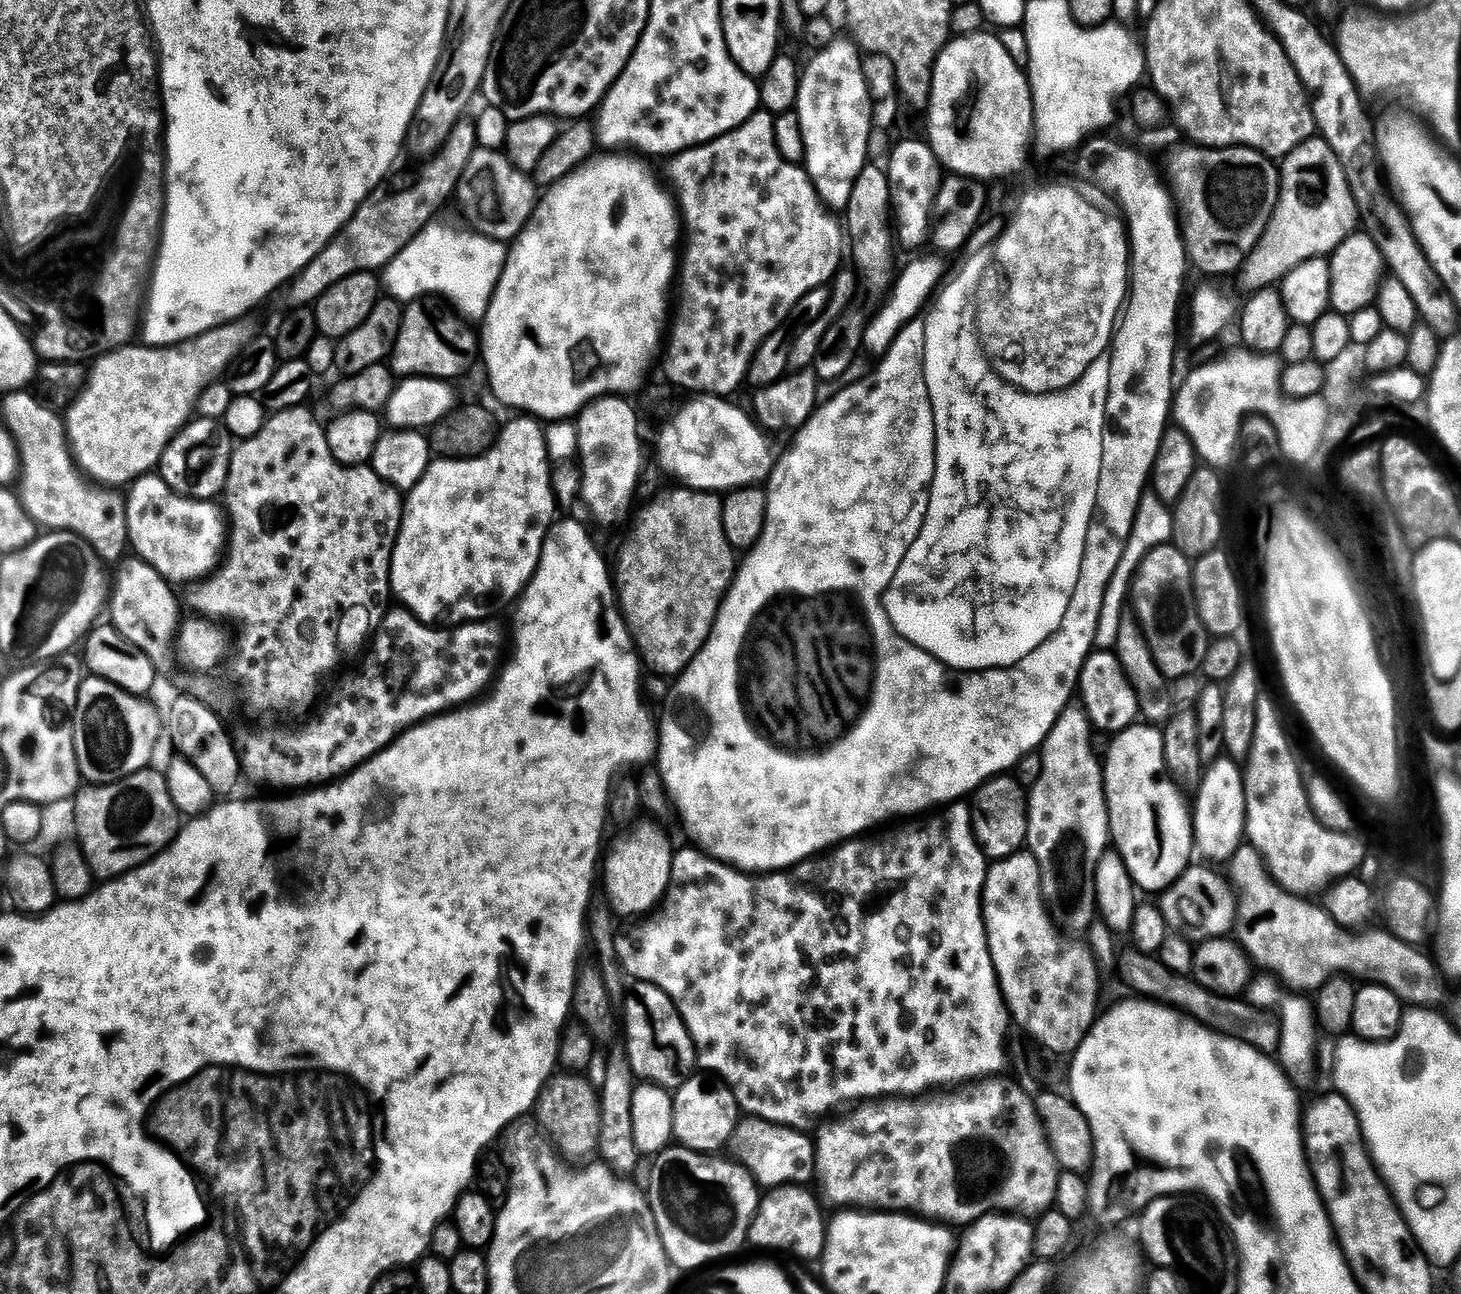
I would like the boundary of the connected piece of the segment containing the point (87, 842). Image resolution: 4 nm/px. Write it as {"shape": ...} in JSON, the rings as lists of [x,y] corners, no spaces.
{"shape":[[[152,771],[135,772],[132,776],[125,776],[123,779],[117,780],[116,783],[97,783],[95,786],[85,787],[75,797],[75,835],[80,836],[78,842],[84,856],[88,859],[93,877],[107,882],[116,879],[117,876],[125,876],[127,872],[141,868],[143,864],[167,850],[179,836],[182,827],[182,813],[176,808],[174,798],[171,796],[168,777],[163,771]]]}

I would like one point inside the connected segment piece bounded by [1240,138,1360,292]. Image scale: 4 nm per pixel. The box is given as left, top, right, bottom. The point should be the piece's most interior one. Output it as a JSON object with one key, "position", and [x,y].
{"position":[1316,213]}

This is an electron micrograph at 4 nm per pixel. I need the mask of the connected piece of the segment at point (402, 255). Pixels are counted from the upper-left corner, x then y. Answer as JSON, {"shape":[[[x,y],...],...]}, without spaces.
{"shape":[[[428,223],[388,264],[384,270],[385,289],[400,302],[445,296],[449,300],[445,301],[465,320],[483,321],[504,273],[510,255],[509,245],[475,230],[463,232],[460,228],[447,228],[438,223]]]}

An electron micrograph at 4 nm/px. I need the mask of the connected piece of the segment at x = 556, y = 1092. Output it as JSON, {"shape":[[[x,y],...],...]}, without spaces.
{"shape":[[[567,1070],[553,1074],[548,1085],[542,1090],[534,1109],[540,1115],[540,1124],[552,1135],[551,1143],[557,1149],[565,1148],[568,1152],[588,1152],[597,1147],[602,1130],[602,1110],[597,1085],[587,1080],[587,1075]]]}

